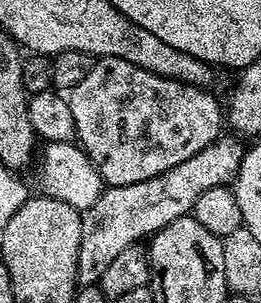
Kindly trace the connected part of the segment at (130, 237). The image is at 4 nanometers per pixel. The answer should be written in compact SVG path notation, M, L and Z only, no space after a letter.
M226 138L215 139L204 149L200 149L200 153L188 157L188 161L172 165L172 169L156 177L148 177L148 181L136 181L136 185L106 187L99 200L88 210L81 212L80 253L76 263L78 287L101 284L104 269L112 265L115 257L120 257L124 249L149 240L160 229L172 225L172 221L191 214L200 193L233 184L238 166L242 164L244 147L238 144L241 142L237 138Z

